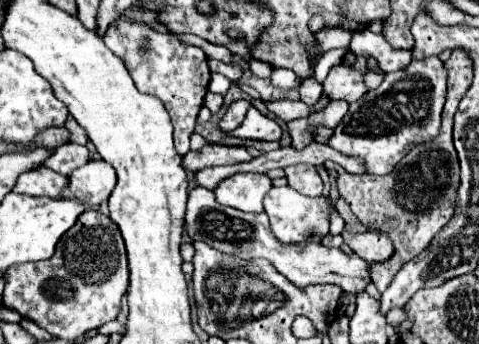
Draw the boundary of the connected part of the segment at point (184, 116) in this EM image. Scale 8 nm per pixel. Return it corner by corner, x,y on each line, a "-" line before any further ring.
121,19
113,27
109,27
109,31
103,35
103,41
117,57
121,57
137,89
157,95
163,101
175,129
177,153
185,155
189,151
189,137
195,129
197,113
203,107
211,77
203,49
183,43
173,33
159,33
143,23
133,23
129,19

